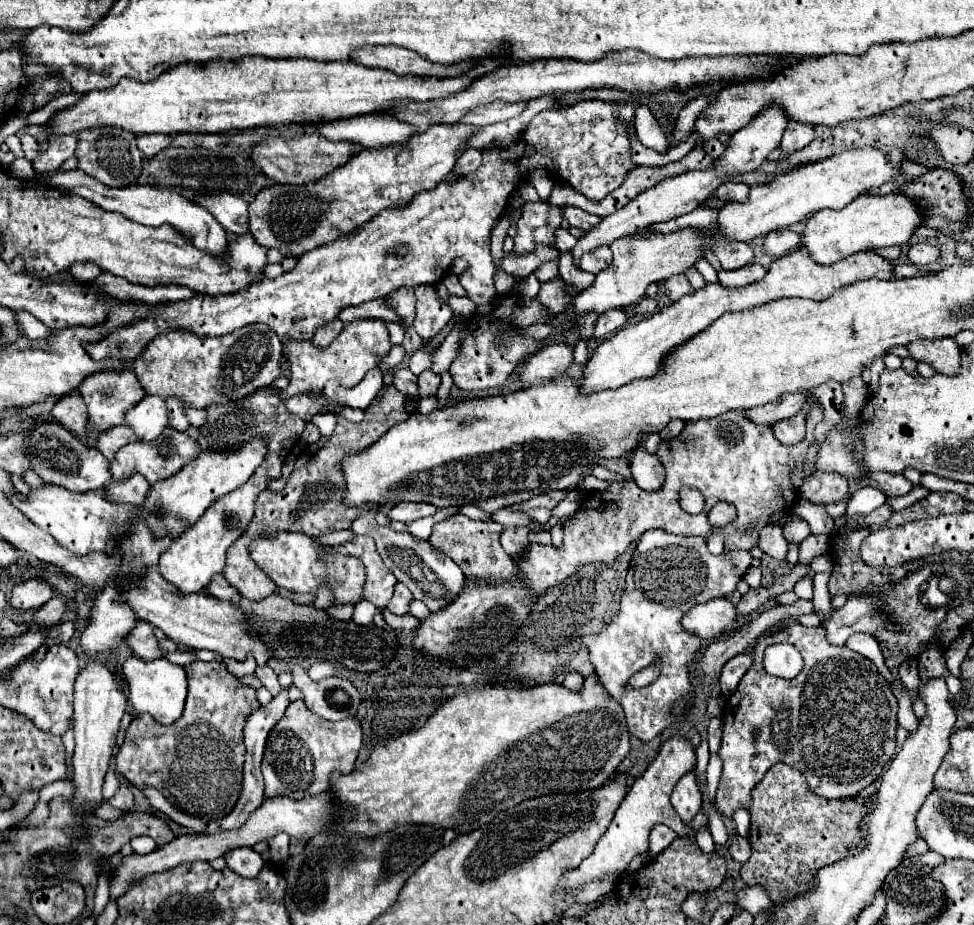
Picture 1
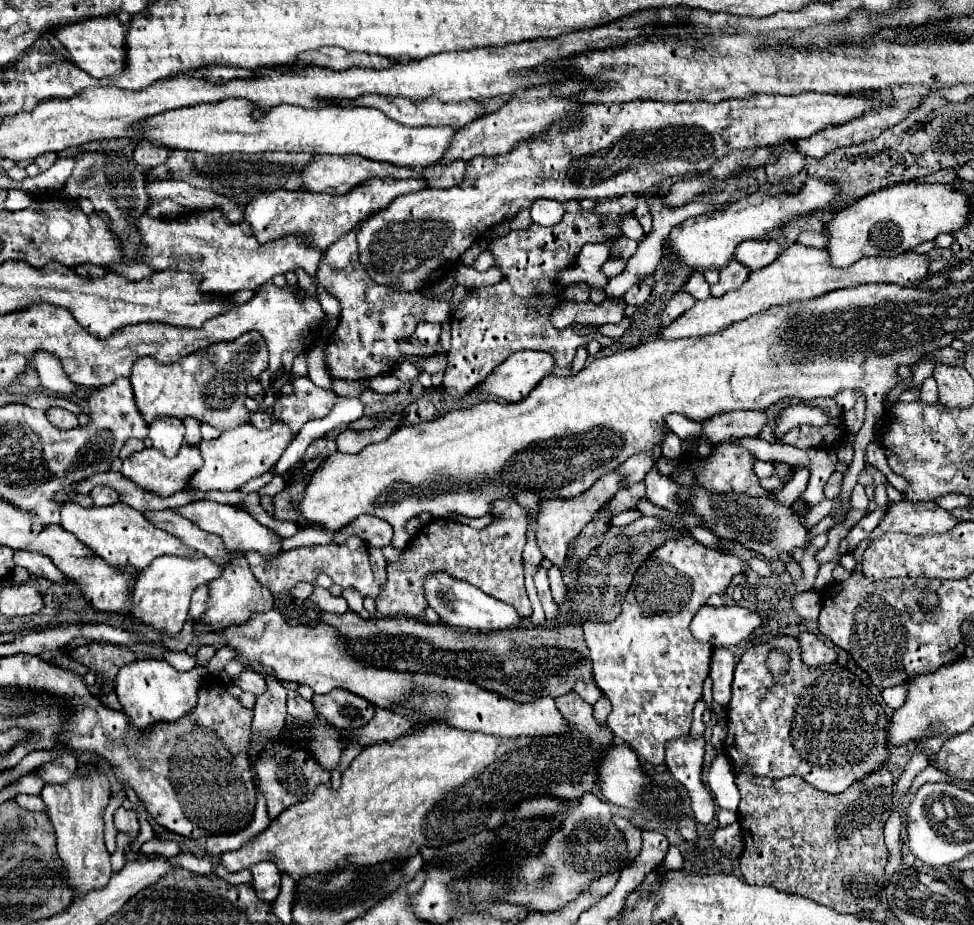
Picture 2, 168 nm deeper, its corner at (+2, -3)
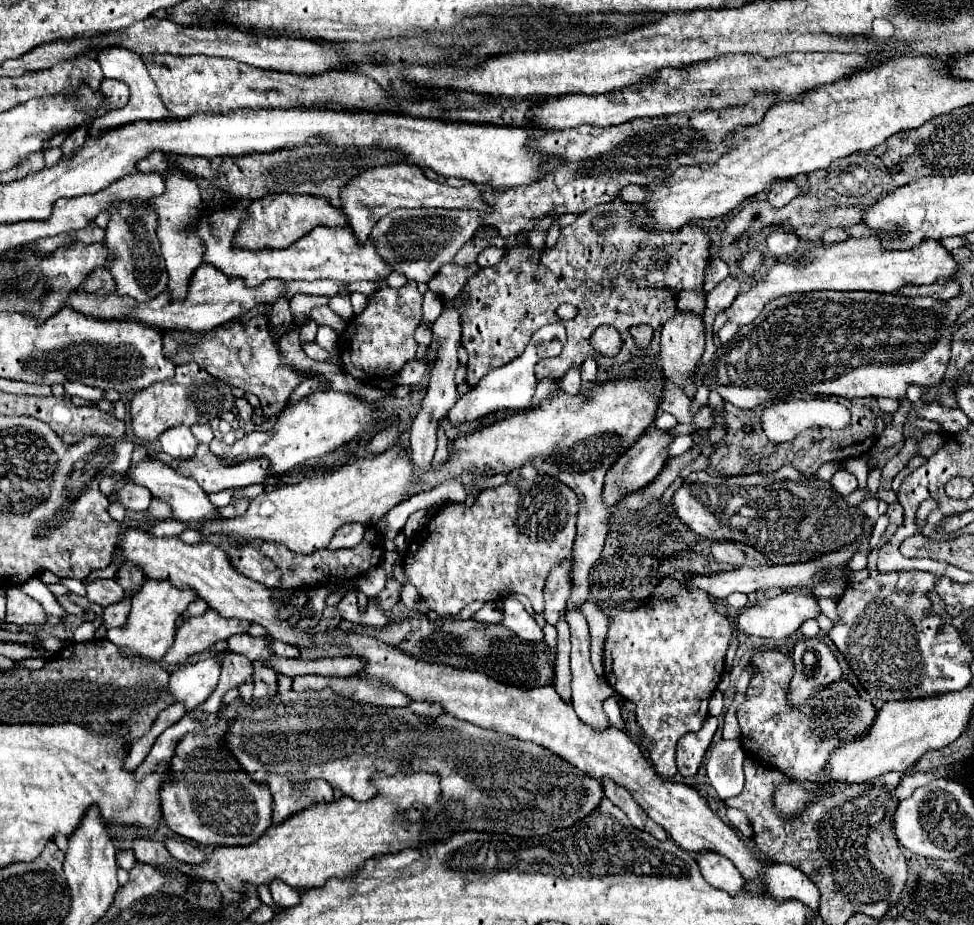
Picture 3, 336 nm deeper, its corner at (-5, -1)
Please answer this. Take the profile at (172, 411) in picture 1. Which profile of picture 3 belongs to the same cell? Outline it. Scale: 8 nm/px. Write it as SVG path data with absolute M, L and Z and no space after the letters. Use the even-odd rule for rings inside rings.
M195 425L195 427L191 427L191 431L199 443L211 443L211 439L213 439L211 425Z

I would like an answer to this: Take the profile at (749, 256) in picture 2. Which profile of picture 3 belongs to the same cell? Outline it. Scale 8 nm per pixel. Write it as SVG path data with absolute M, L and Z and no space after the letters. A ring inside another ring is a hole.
M773 231L767 237L767 251L775 257L783 257L783 255L791 255L799 245L799 237L793 233L785 233L785 231Z

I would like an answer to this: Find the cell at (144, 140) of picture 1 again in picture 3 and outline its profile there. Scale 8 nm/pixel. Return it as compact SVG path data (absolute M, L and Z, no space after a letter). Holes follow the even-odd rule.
M155 151L137 163L137 169L143 173L163 173L167 167L169 167L169 161L161 151Z

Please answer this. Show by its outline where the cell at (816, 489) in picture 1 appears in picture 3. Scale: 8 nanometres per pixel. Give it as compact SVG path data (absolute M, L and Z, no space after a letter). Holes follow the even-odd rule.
M837 469L835 471L835 475L831 477L831 487L839 493L839 495L849 495L849 493L853 493L855 489L857 489L857 479L855 479L855 475L851 475L849 471L845 471L845 469Z

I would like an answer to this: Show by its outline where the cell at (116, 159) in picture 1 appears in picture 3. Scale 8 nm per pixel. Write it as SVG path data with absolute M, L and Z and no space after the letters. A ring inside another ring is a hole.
M127 199L117 201L107 207L109 223L107 223L107 239L105 245L111 253L107 269L111 271L119 295L129 295L139 301L149 301L167 287L167 269L163 263L159 239L157 239L157 213L149 205L147 199Z

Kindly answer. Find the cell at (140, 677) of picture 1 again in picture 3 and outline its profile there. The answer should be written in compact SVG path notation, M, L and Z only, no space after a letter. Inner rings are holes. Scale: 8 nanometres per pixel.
M213 657L199 661L195 665L179 665L169 675L169 695L183 703L185 709L193 709L203 703L211 691L217 687L221 673L221 663Z

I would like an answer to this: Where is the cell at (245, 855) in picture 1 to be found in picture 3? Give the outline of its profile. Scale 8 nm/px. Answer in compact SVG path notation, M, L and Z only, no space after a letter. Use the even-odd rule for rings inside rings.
M279 879L271 881L269 889L271 889L271 895L273 895L275 905L279 905L279 907L293 907L293 905L297 905L299 899L301 899L299 893L297 893L293 887L287 887L287 885L285 885L283 881L279 881Z

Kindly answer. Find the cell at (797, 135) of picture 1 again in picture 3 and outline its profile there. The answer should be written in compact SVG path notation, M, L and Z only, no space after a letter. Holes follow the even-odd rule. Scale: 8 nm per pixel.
M781 179L781 181L777 181L777 183L771 187L767 201L769 201L773 207L783 207L783 205L787 205L793 197L797 197L799 193L801 193L801 187L799 187L795 181L791 181L791 179Z

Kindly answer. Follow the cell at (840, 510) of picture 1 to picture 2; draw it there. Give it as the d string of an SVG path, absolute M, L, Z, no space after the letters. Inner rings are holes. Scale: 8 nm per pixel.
M856 483L854 485L854 491L852 491L852 497L850 497L850 503L852 503L852 507L856 507L856 509L866 509L868 507L868 497L866 497L866 493L864 493L864 487L860 485L860 483Z

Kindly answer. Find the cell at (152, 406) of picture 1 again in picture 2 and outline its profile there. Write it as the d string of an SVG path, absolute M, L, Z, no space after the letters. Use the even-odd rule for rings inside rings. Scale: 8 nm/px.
M156 421L150 425L150 441L152 447L158 449L166 457L176 457L180 447L184 445L184 423L182 421Z

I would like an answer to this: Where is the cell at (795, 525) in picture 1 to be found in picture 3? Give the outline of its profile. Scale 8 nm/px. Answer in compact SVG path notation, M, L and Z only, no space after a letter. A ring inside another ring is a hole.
M781 467L779 471L775 473L761 473L761 475L735 475L735 477L711 477L707 475L705 471L699 471L699 473L691 473L689 477L683 479L683 485L675 491L673 499L671 499L673 507L675 507L675 513L679 515L679 519L691 527L695 533L707 537L707 539L715 539L715 541L741 541L745 545L751 545L755 547L757 551L761 551L773 565L791 565L791 563L805 563L805 561L811 561L811 559L817 559L819 555L825 555L825 553L831 553L831 551L837 551L849 543L853 543L861 533L863 533L863 521L865 521L865 515L857 509L857 507L849 507L843 497L839 493L833 491L833 487L825 481L817 481L815 477L803 477L799 475L799 471L795 467Z

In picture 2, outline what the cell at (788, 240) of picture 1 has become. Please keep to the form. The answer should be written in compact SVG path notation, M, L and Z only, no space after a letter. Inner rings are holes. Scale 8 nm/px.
M804 231L798 237L800 243L804 245L814 245L814 247L826 247L828 245L828 235L826 233L816 233L816 231Z

